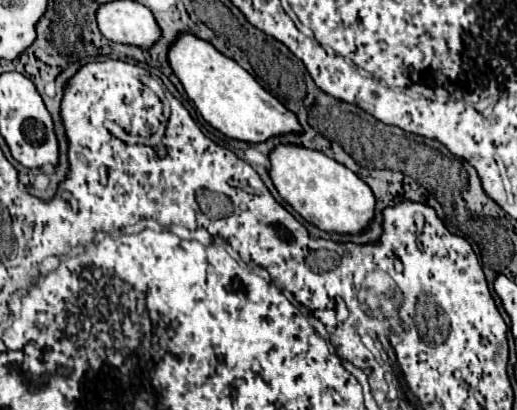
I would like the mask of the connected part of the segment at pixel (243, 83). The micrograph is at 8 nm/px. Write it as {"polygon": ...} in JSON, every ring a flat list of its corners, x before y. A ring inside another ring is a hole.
{"polygon":[[189,34,179,36,169,50,169,64,205,122,227,138,257,144,281,134,303,134,303,126,291,110,271,96,235,60,217,52,209,42]]}

